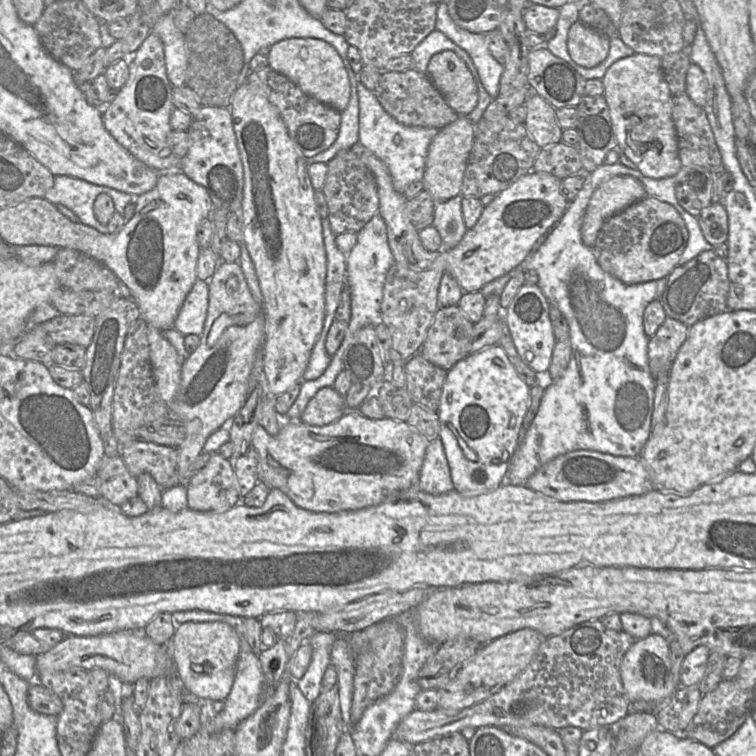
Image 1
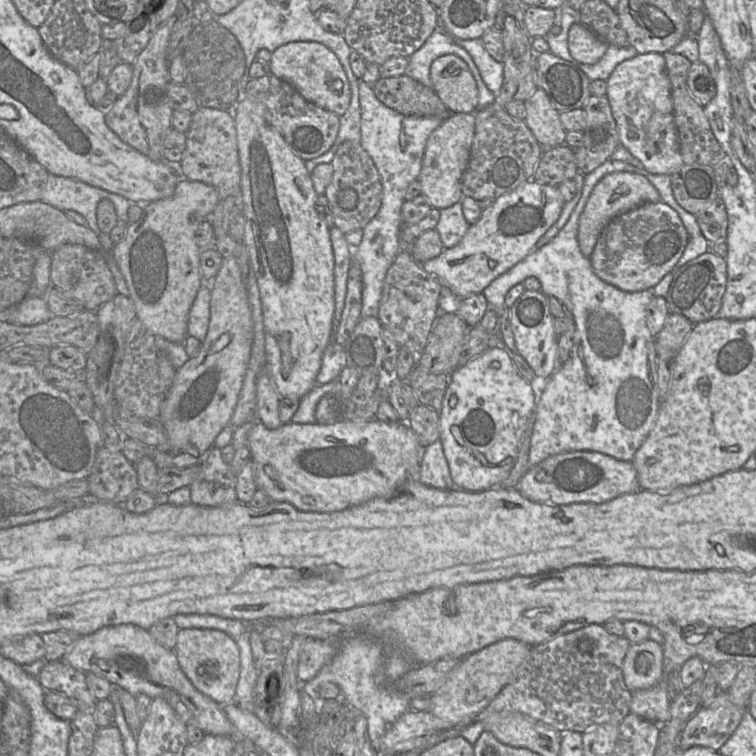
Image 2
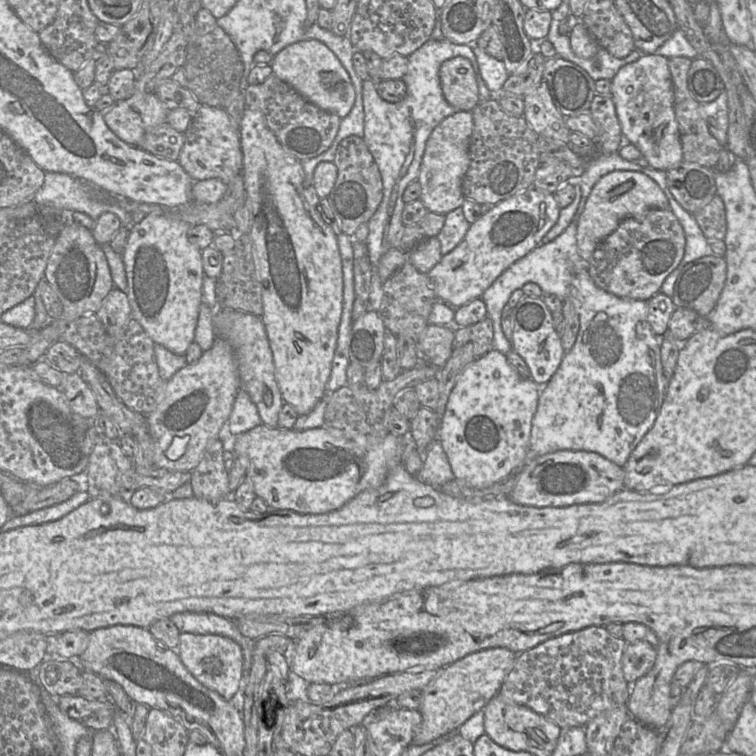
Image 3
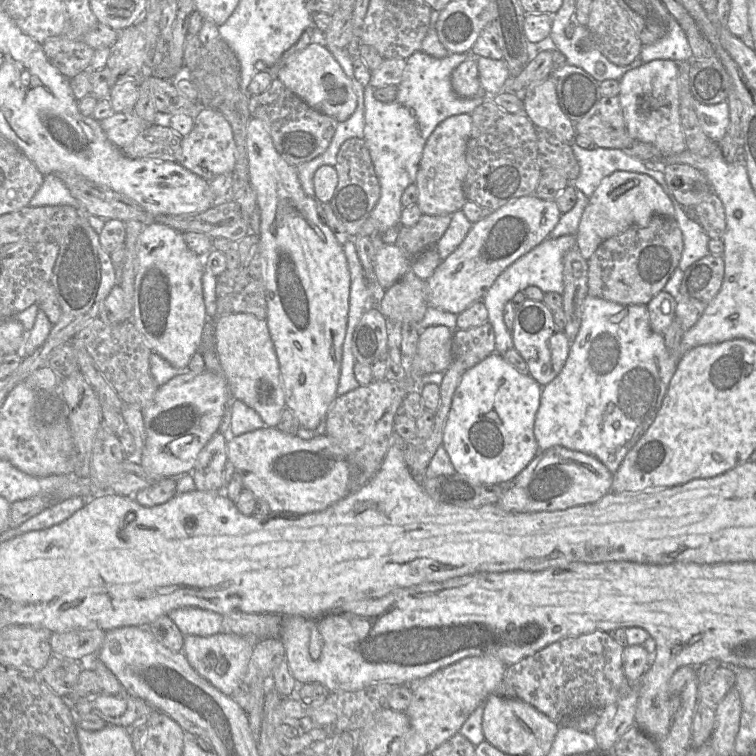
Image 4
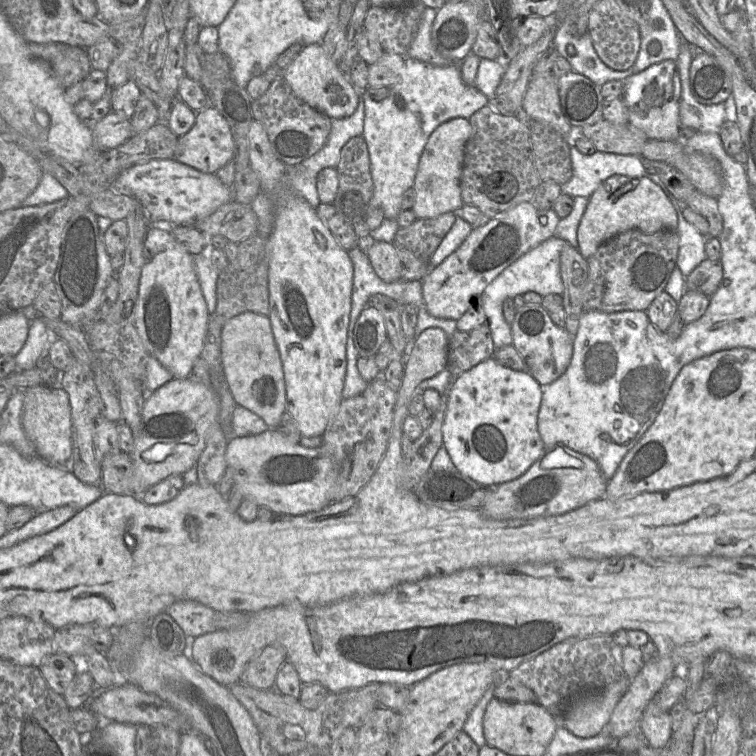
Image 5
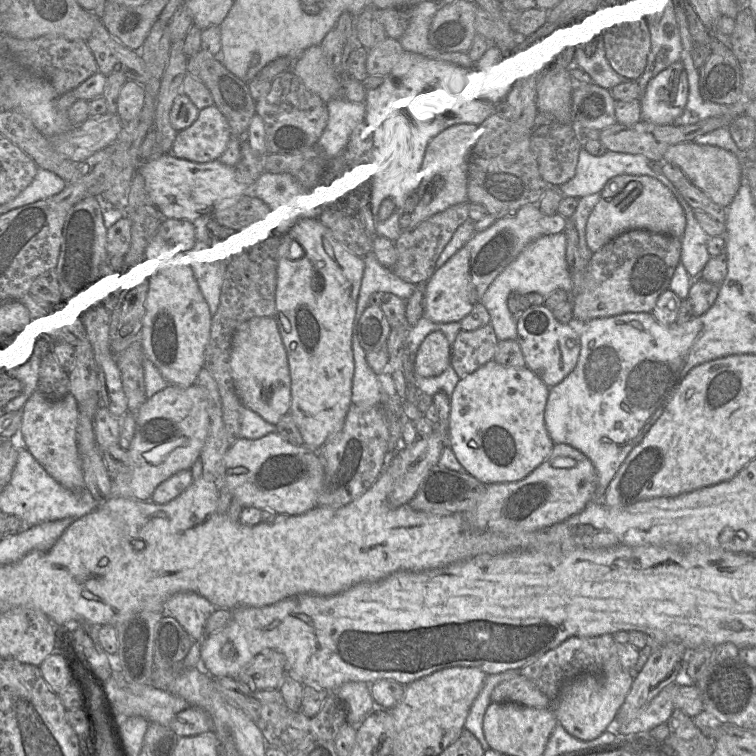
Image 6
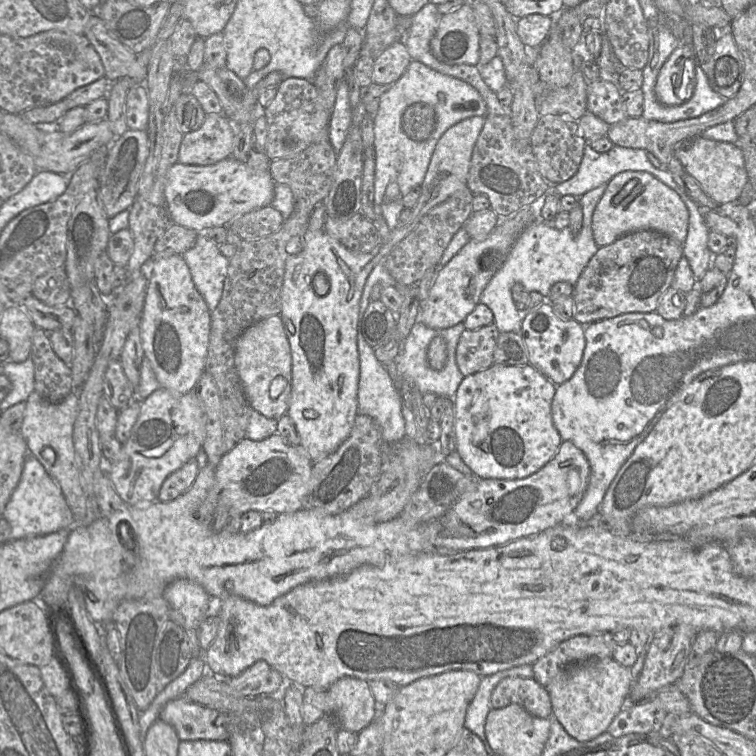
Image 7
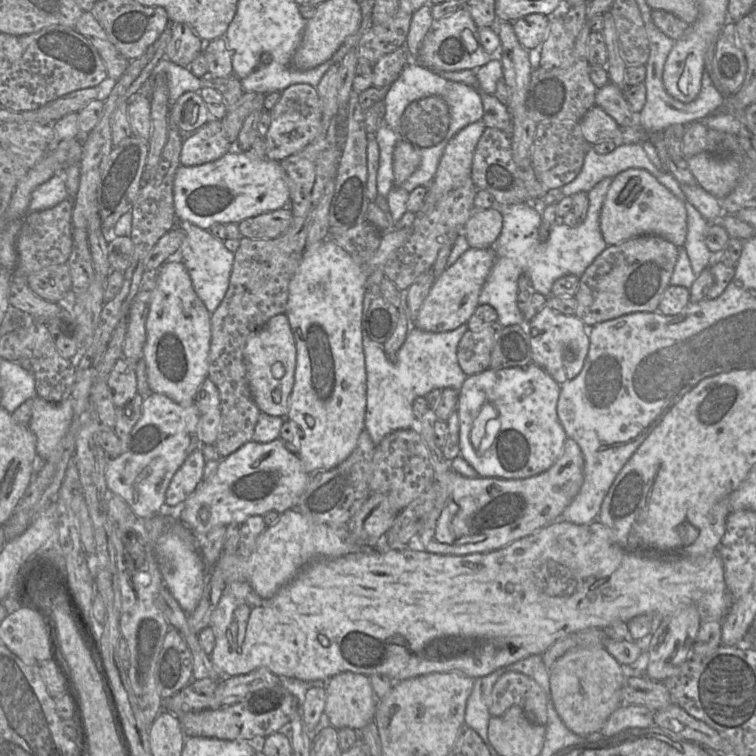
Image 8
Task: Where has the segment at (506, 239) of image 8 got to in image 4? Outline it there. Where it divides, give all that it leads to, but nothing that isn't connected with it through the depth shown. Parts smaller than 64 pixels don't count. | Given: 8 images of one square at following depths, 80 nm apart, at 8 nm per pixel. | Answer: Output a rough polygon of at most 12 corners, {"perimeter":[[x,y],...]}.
{"perimeter":[[576,235],[547,238],[509,265],[482,301],[497,353],[513,347],[506,302],[528,286],[564,290]]}

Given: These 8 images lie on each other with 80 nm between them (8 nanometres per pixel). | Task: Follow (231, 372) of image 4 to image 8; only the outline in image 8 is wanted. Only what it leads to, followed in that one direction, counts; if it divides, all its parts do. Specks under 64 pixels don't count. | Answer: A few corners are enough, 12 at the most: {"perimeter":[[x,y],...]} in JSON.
{"perimeter":[[286,314],[248,338],[244,359],[260,411],[286,418],[296,344]]}

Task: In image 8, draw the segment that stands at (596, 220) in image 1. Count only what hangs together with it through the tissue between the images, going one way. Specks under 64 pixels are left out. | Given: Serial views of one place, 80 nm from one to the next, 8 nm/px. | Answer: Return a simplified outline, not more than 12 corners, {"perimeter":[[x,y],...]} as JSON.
{"perimeter":[[652,174],[613,178],[601,209],[608,246],[656,235],[683,248],[683,202]]}

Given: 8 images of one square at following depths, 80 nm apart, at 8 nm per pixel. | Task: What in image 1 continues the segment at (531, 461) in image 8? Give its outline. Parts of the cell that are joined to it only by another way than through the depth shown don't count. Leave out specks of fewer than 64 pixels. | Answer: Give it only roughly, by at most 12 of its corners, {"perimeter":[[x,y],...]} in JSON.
{"perimeter":[[500,344],[447,371],[455,491],[506,483],[529,401]]}

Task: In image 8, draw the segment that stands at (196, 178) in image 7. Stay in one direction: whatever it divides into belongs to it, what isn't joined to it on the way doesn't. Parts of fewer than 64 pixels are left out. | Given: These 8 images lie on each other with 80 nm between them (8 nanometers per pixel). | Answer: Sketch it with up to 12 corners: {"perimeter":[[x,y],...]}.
{"perimeter":[[232,149],[175,173],[177,220],[209,229],[290,206],[280,161]]}

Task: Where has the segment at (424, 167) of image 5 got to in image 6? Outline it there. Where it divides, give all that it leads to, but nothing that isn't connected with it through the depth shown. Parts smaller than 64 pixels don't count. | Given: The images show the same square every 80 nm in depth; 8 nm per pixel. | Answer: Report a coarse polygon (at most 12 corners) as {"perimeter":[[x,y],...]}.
{"perimeter":[[455,121],[432,140],[407,229],[467,200],[479,125]]}

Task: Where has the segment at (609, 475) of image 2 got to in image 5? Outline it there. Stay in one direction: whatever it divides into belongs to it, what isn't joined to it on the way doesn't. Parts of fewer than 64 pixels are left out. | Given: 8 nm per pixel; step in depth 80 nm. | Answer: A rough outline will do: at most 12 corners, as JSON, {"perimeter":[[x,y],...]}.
{"perimeter":[[547,446],[491,487],[493,520],[561,515],[605,497],[589,456]]}

